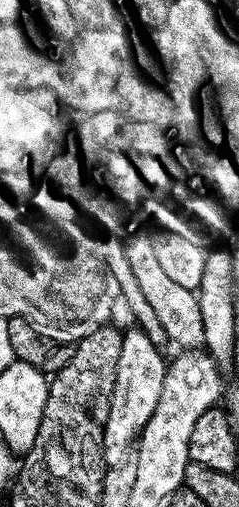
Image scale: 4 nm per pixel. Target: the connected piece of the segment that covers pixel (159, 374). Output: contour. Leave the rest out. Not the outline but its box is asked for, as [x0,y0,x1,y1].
[102,326,167,466]

